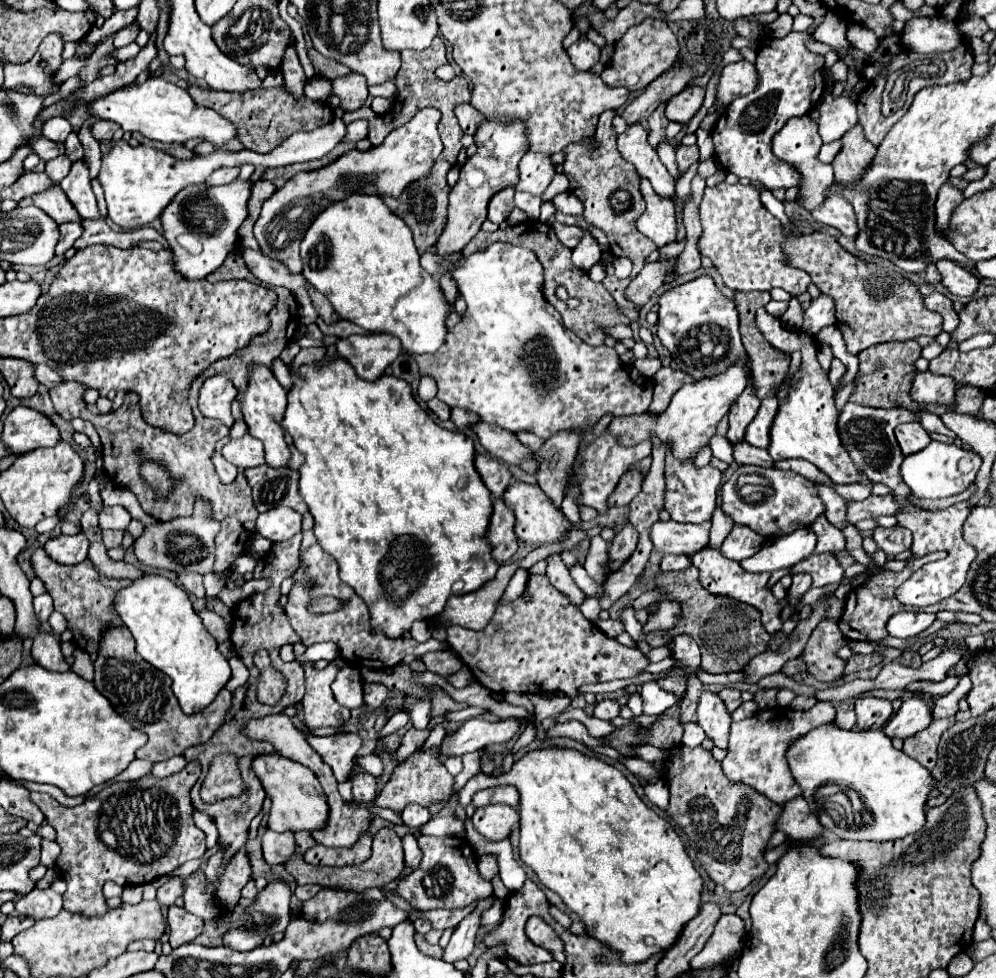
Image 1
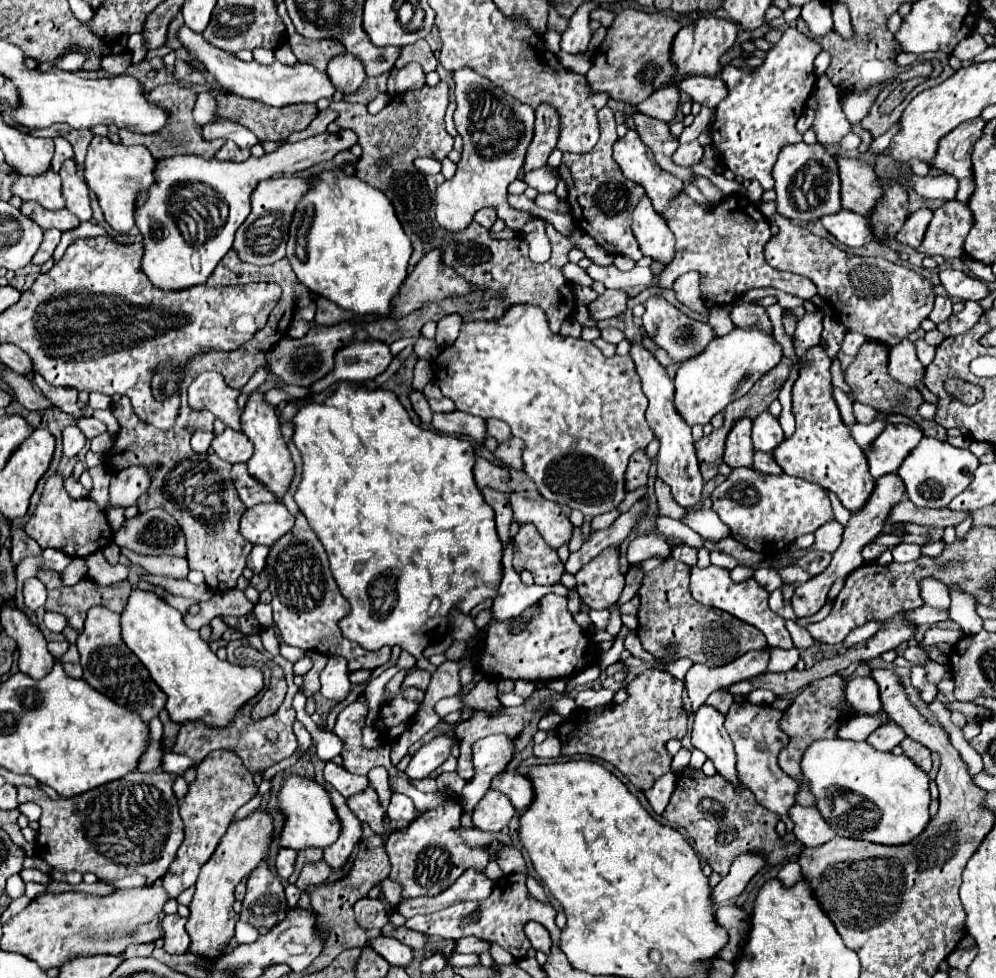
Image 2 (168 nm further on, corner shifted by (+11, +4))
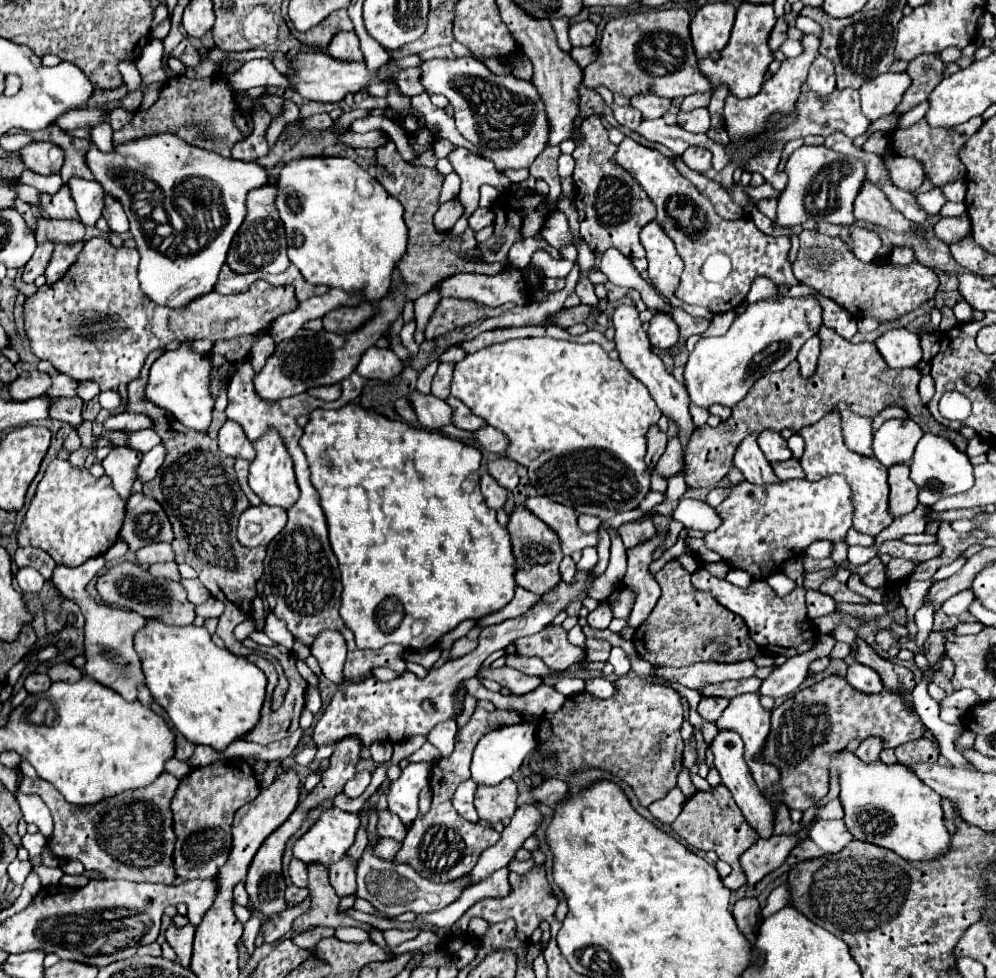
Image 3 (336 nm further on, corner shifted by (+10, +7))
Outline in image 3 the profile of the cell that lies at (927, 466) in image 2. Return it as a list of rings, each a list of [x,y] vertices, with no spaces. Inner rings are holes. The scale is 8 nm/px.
[[[924,433],[924,437],[918,441],[914,457],[910,461],[910,477],[920,487],[918,499],[926,507],[932,507],[942,497],[964,493],[974,485],[974,473],[972,473],[972,463],[968,455],[958,451],[944,437],[938,437],[932,433]]]

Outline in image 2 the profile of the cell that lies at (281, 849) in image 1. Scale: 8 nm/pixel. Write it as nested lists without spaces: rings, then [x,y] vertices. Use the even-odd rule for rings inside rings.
[[[279,848],[279,854],[277,854],[277,858],[275,858],[275,870],[277,870],[277,874],[279,874],[283,880],[287,880],[287,878],[291,876],[295,856],[297,856],[295,850],[291,850],[291,848]]]

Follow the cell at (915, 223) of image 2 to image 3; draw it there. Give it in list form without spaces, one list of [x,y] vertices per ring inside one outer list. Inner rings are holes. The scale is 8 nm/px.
[[[894,247],[892,255],[890,255],[890,263],[896,267],[904,267],[910,265],[914,261],[914,251],[908,247]]]

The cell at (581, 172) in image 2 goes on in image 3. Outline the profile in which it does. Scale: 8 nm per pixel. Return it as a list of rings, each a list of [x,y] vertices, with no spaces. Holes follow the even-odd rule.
[[[592,115],[580,125],[580,141],[572,153],[572,157],[576,159],[574,205],[580,215],[582,237],[586,245],[594,251],[598,263],[600,263],[598,255],[602,255],[610,247],[620,249],[620,253],[630,259],[644,257],[644,249],[638,235],[644,229],[644,225],[656,219],[656,209],[646,191],[640,187],[640,183],[620,165],[614,165],[612,157],[616,149],[618,147],[610,143],[608,131],[602,125],[600,117]]]

